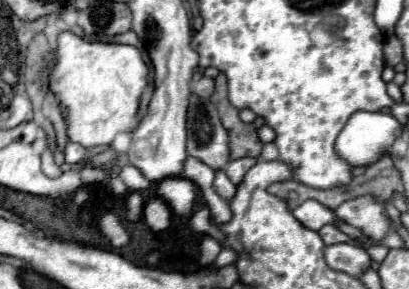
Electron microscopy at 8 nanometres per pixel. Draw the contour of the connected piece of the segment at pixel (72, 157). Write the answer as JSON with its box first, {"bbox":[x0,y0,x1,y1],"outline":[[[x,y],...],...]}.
{"bbox":[65,143,85,165],"outline":[[[67,143],[67,147],[65,147],[65,161],[69,165],[79,163],[83,159],[83,155],[85,155],[85,147],[81,147],[77,143]]]}

